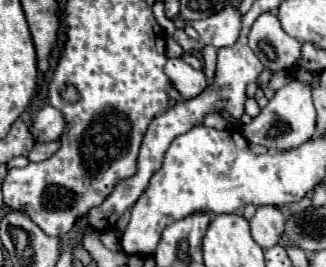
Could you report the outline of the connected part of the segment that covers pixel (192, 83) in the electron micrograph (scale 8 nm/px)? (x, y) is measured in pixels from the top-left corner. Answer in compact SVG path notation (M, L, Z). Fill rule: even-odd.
M169 58L165 64L165 74L183 98L193 98L199 90L203 90L203 86L207 86L205 74L189 66L183 58Z

